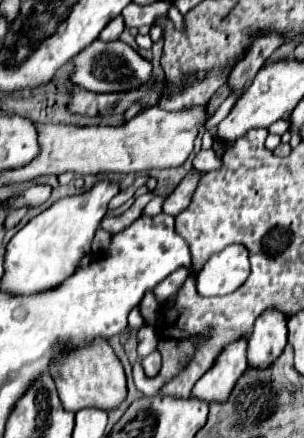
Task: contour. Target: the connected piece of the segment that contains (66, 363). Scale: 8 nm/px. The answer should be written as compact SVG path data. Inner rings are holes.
M103 338L93 340L87 348L73 348L51 362L51 376L57 384L57 392L65 410L79 412L83 408L101 408L105 412L115 410L127 398L127 380L123 366L109 342Z

